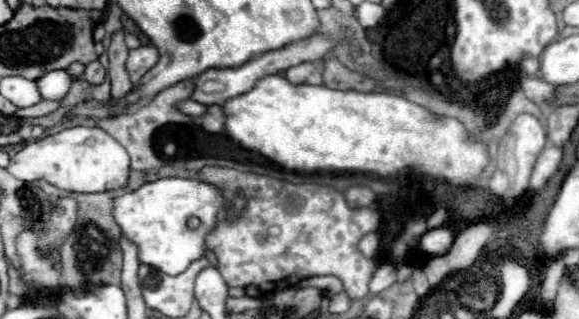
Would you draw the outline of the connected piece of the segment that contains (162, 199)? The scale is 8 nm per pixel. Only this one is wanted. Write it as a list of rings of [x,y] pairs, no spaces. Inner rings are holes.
[[[157,179],[145,183],[135,191],[127,191],[113,201],[113,221],[121,227],[121,233],[137,245],[139,261],[159,269],[165,275],[183,273],[195,259],[205,255],[205,235],[215,227],[219,209],[227,207],[229,219],[237,217],[245,207],[245,199],[237,197],[227,201],[219,189],[199,179]],[[199,217],[201,227],[189,229],[187,219]]]

